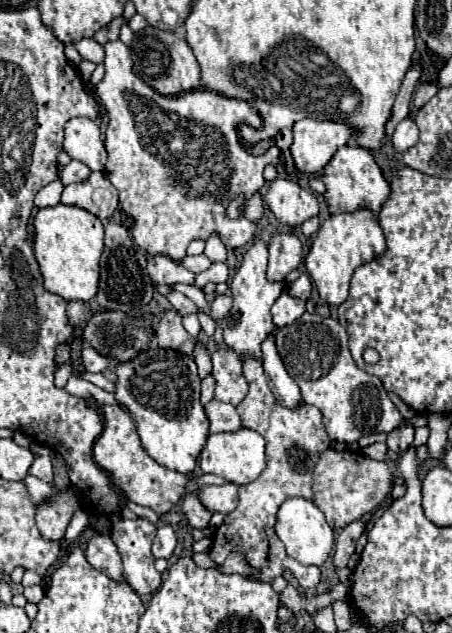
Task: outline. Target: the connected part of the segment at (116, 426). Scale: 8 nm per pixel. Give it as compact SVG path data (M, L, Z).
M103 407L103 419L105 419L105 429L93 447L97 465L103 467L105 471L109 471L109 475L113 477L113 483L127 495L129 501L149 507L149 509L157 511L159 515L167 513L181 499L185 485L187 485L187 477L159 465L145 453L145 449L141 447L139 435L135 431L135 423L131 421L131 417L125 409Z

